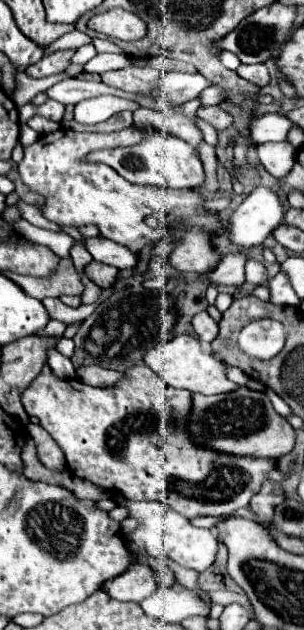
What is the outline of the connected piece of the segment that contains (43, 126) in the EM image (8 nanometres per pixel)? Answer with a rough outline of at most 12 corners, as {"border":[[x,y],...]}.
{"border":[[44,117],[32,119],[30,125],[40,135],[60,129],[58,123]]}

